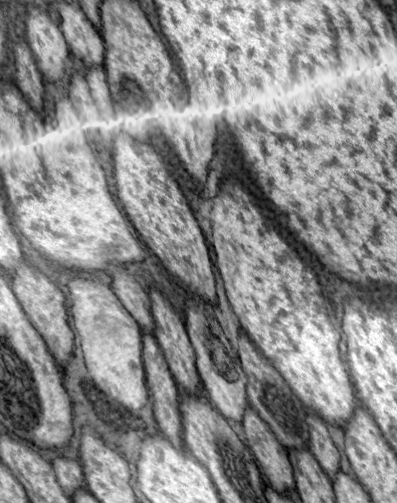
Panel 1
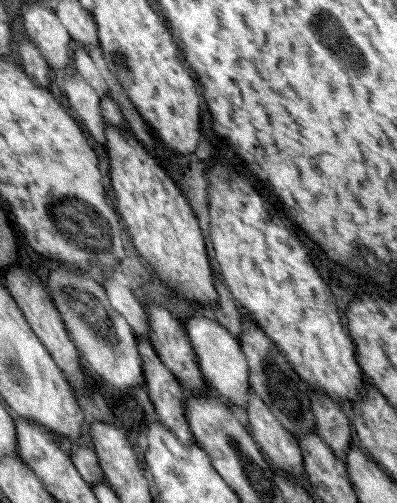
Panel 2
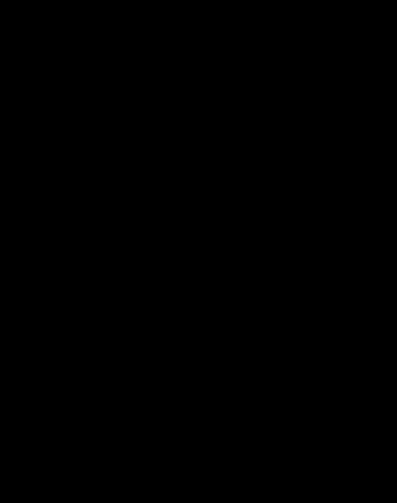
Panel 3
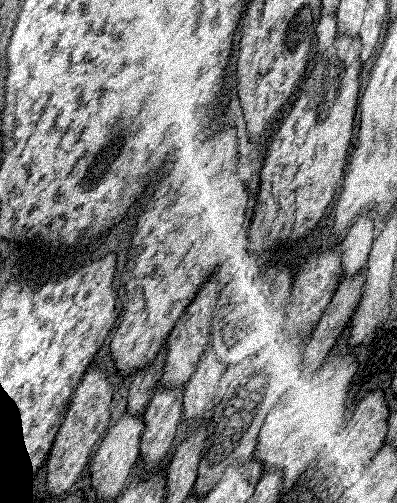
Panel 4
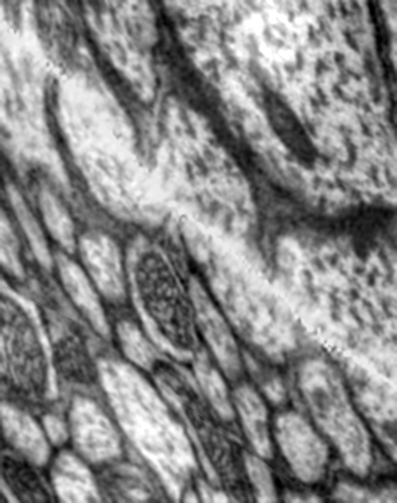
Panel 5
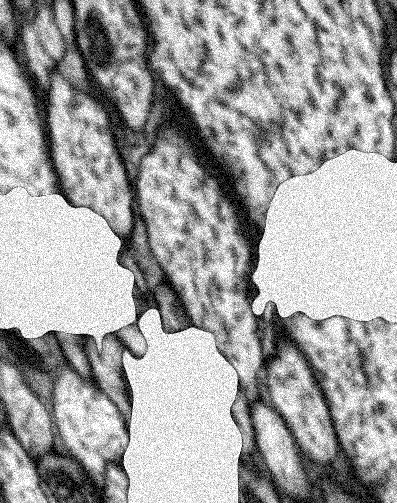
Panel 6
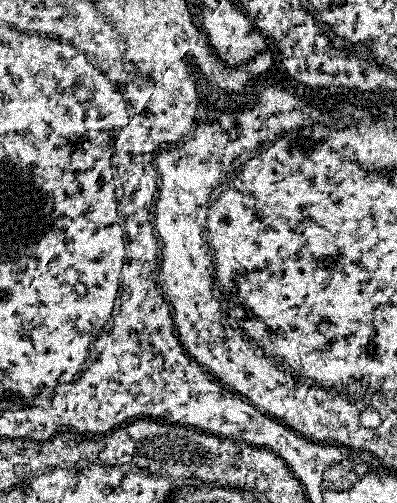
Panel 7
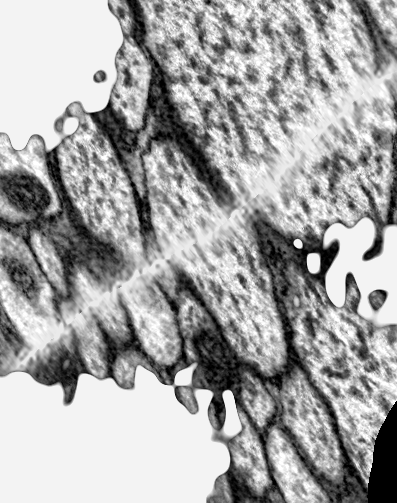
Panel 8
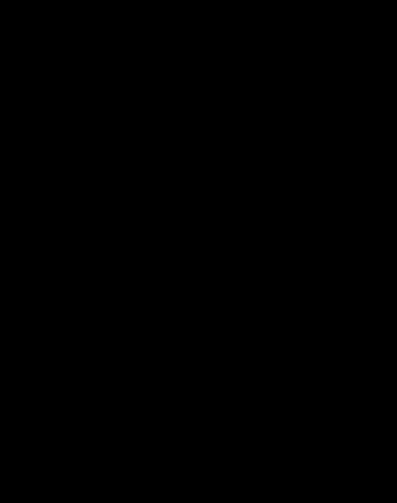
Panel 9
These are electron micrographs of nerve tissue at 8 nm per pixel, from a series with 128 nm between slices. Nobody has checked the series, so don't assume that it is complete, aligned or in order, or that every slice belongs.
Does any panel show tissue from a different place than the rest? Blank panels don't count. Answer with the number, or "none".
7

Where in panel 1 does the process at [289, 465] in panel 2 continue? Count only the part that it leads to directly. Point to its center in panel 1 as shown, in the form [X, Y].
[270, 455]

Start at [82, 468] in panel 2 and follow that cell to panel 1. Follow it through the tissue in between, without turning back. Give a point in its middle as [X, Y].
[69, 472]

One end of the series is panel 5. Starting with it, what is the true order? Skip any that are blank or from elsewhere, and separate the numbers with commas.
5, 4, 6, 1, 8, 2

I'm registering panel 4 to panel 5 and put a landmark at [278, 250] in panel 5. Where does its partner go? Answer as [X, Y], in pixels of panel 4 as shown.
[112, 267]

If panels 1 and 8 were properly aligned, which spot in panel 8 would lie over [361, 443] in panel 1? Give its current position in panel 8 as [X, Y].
[294, 390]

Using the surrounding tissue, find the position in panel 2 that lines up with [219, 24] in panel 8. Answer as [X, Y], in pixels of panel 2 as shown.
[259, 36]

